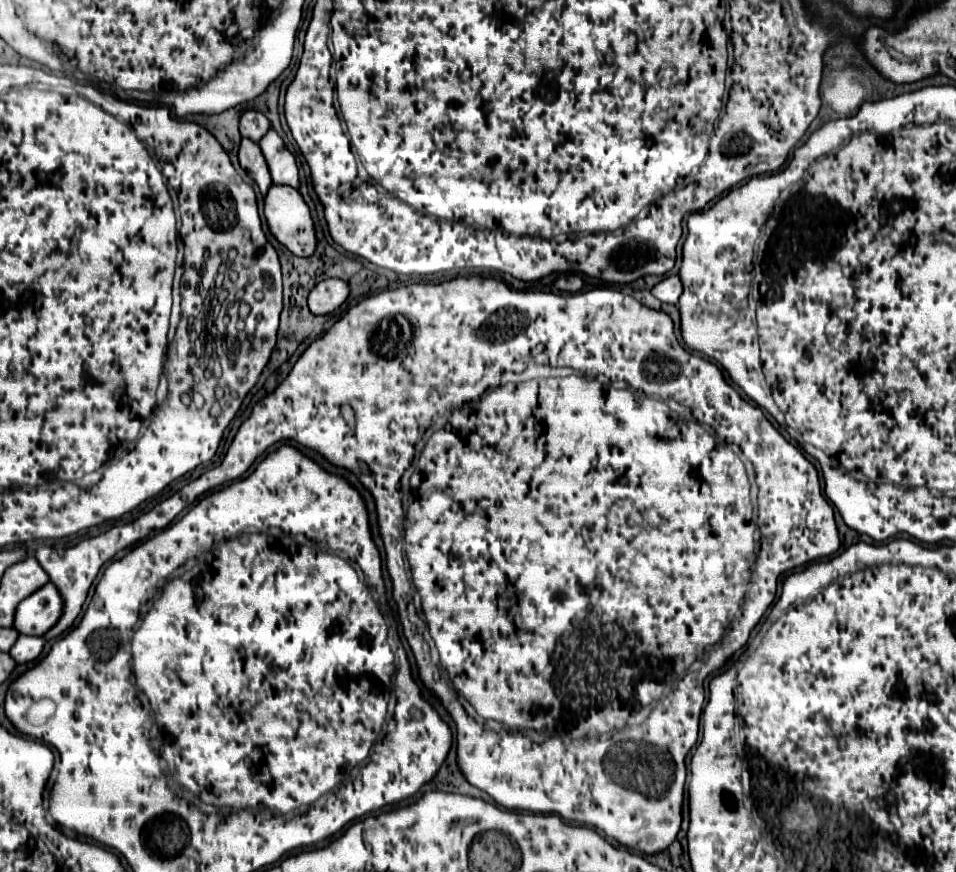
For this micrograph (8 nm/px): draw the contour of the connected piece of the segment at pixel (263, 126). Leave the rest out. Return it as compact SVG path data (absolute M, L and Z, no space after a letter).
M246 110L240 118L240 134L242 138L248 138L252 142L260 142L264 138L264 132L268 132L272 126L268 118L256 110Z

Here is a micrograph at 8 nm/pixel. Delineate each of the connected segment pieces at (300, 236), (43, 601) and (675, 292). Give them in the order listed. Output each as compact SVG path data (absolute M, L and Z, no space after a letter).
M272 186L268 190L268 196L264 198L264 214L268 220L268 228L274 234L274 238L286 246L294 256L312 256L316 252L316 230L314 230L314 220L310 216L310 208L304 202L302 194L294 188L284 188L284 186Z
M48 582L44 588L28 596L24 604L18 606L14 628L20 630L20 634L44 636L60 620L62 608L64 600L58 588L52 582Z
M674 274L674 276L668 276L664 280L660 280L654 288L652 288L652 294L662 300L662 302L668 302L668 304L678 304L678 298L682 294L682 282L680 278Z

